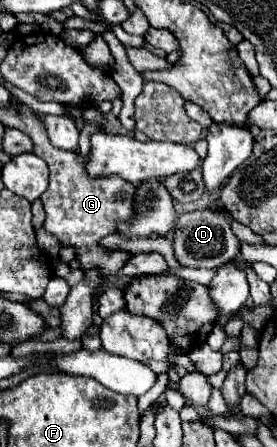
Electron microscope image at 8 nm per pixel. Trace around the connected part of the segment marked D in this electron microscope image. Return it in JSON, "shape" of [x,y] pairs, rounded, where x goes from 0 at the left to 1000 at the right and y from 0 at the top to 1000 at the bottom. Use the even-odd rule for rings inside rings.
{"shape":[[[758,470],[729,474],[664,474],[635,492],[621,555],[628,573],[657,595],[686,600],[787,600],[794,591],[816,591],[823,582],[845,582],[866,568],[866,541],[830,515],[830,483],[816,479],[773,479]]]}

